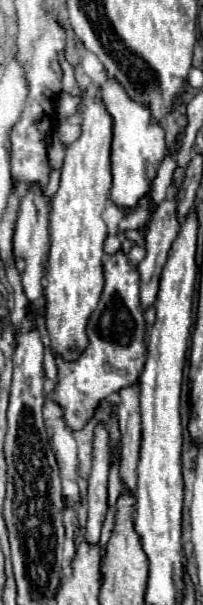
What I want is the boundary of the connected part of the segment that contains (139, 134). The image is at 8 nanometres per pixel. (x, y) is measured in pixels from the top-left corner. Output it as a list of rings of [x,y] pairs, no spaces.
[[[108,77],[102,85],[100,85],[100,99],[108,111],[108,115],[112,117],[112,177],[114,177],[114,183],[112,183],[112,201],[120,207],[134,207],[138,203],[138,199],[142,195],[146,195],[152,187],[152,179],[156,175],[156,169],[160,165],[160,161],[164,159],[164,153],[166,153],[166,143],[164,143],[164,127],[152,117],[152,111],[146,103],[138,103],[134,101],[132,97],[128,97],[128,93],[124,91],[124,87],[114,79],[114,77]]]

